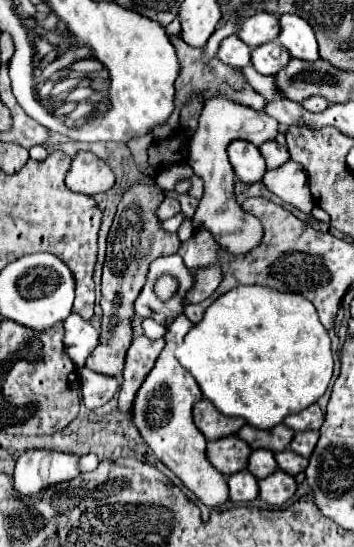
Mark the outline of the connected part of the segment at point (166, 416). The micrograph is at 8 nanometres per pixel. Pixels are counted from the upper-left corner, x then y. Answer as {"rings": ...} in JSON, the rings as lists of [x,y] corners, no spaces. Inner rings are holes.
{"rings":[[[183,313],[167,327],[165,333],[167,345],[163,347],[155,367],[149,371],[141,389],[137,391],[131,415],[133,415],[133,425],[139,429],[141,437],[145,437],[145,443],[153,449],[157,459],[165,463],[183,481],[183,485],[197,495],[197,499],[203,505],[217,507],[229,499],[227,479],[209,463],[205,453],[207,441],[205,437],[201,437],[201,431],[195,427],[191,417],[191,409],[203,397],[203,393],[197,381],[193,379],[193,375],[173,355],[189,329],[191,329],[191,321]]]}

